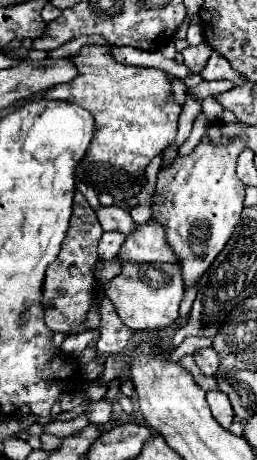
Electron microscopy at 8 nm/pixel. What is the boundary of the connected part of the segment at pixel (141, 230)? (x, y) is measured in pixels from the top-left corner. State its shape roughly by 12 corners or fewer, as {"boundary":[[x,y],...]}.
{"boundary":[[156,221],[126,237],[122,259],[176,263]]}

